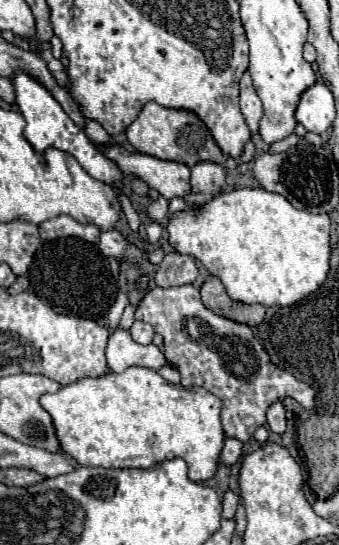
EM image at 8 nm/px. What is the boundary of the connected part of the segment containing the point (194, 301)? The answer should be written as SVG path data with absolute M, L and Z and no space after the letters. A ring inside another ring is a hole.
M194 285L168 287L168 289L154 287L144 297L144 301L138 305L136 319L150 323L154 327L154 331L164 337L164 357L170 365L174 365L180 371L184 387L204 387L212 395L222 399L222 403L224 403L222 405L222 425L224 425L226 437L248 443L250 437L254 435L254 431L266 423L268 407L286 397L296 399L306 409L310 409L314 405L314 391L306 383L294 379L290 373L278 369L268 359L268 353L262 349L262 345L254 339L252 329L248 325L230 321L230 319L220 317L220 315L212 313L210 309L206 309L200 301L200 291Z

